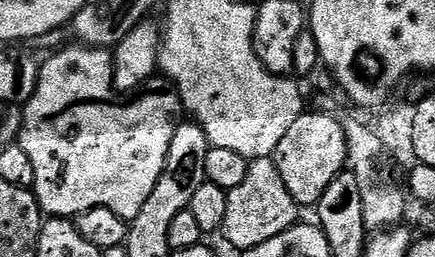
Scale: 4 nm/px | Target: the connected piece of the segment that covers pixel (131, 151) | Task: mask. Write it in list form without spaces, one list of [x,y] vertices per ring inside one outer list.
[[[65,46],[63,49],[49,54],[45,58],[49,59],[40,63],[38,85],[34,89],[30,101],[23,104],[24,116],[22,117],[22,129],[18,142],[22,149],[26,149],[30,162],[34,164],[34,194],[36,200],[40,202],[41,212],[48,217],[75,217],[95,207],[105,207],[118,213],[118,217],[131,221],[134,217],[138,217],[142,205],[146,205],[150,193],[154,193],[154,185],[158,185],[158,177],[162,177],[162,169],[166,165],[166,153],[170,153],[170,141],[174,137],[178,125],[182,122],[180,95],[171,81],[163,77],[149,79],[137,91],[117,91],[112,83],[111,54],[102,47],[75,46]]]

